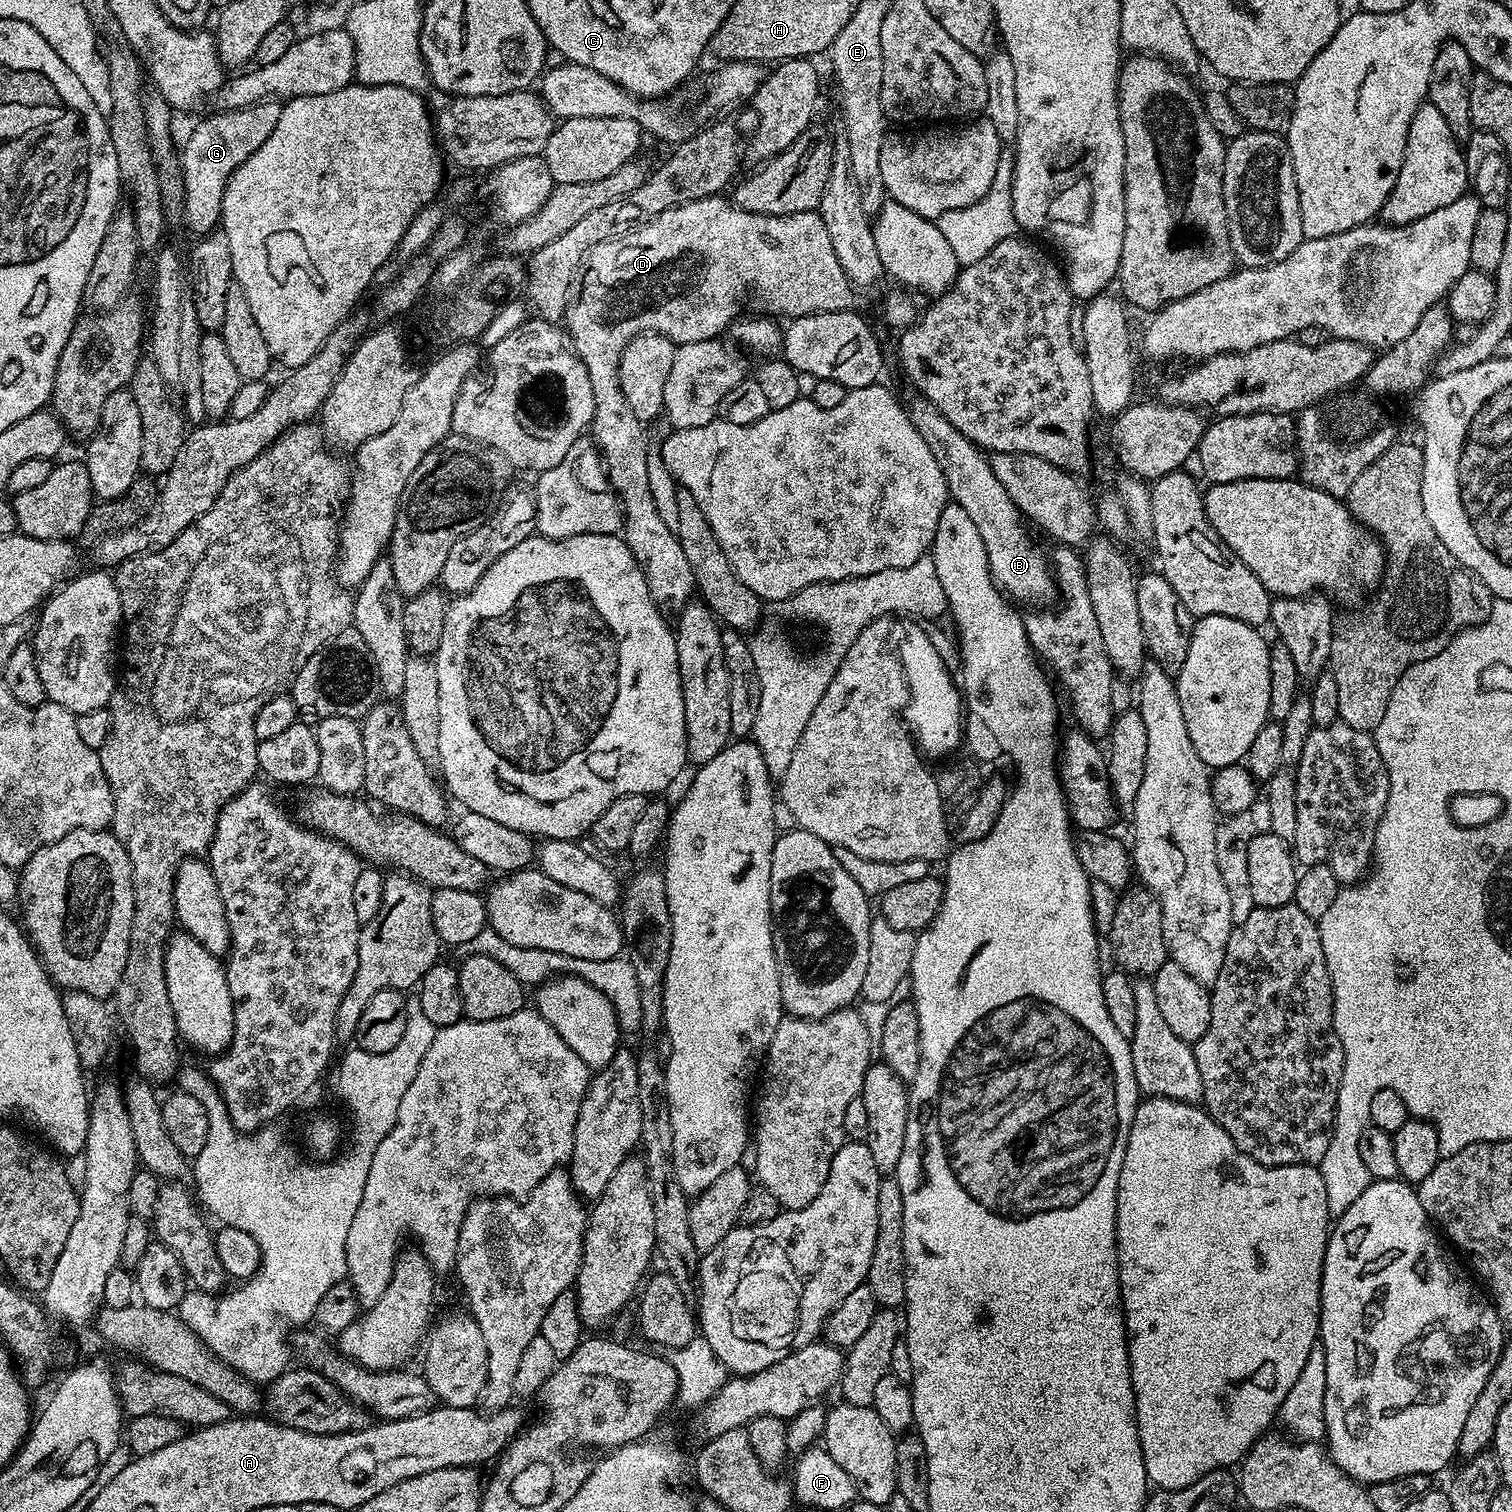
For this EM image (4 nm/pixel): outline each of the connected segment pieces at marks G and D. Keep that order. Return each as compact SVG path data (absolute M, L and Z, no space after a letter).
M270 99L260 100L254 106L246 106L229 112L213 111L213 116L206 117L189 134L188 141L182 144L182 151L179 153L180 172L184 175L182 220L188 223L189 230L194 234L193 237L199 238L205 236L207 232L217 231L222 214L222 198L226 194L229 178L234 174L234 170L238 170L238 166L242 166L242 162L246 162L246 158L250 158L250 154L254 154L254 150L258 150L258 146L262 146L262 142L266 142L266 138L270 138L270 134L274 134L274 126L278 126L280 110L281 105L275 99Z
M717 194L679 204L625 236L598 242L598 246L589 250L592 256L584 255L588 260L588 272L580 277L580 304L569 304L562 317L570 348L589 372L594 394L590 439L606 469L607 483L620 497L624 509L622 538L644 571L650 598L665 614L678 614L693 599L696 592L694 570L690 570L690 562L674 529L662 522L654 507L648 473L650 449L644 433L646 424L630 410L620 385L622 350L643 332L660 332L677 346L715 340L722 334L720 332L725 333L737 323L744 304L753 304L757 313L772 318L795 318L819 312L849 311L858 296L857 289L846 278L846 270L842 270L842 262L838 262L838 254L834 254L826 222L822 222L819 211L767 216L742 210L731 199L724 198Z

